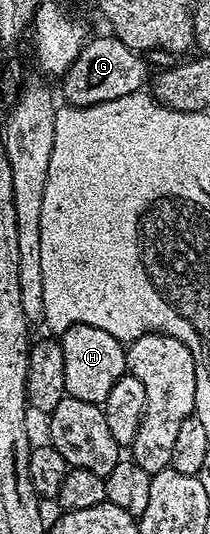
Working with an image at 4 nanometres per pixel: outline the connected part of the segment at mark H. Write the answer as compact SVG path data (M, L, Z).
M75 323L59 336L62 357L66 360L66 394L78 401L90 401L103 405L118 377L128 370L125 344L110 337L106 329L94 329L94 325Z

